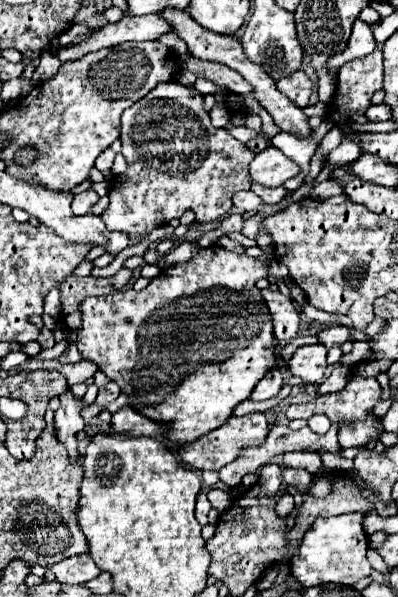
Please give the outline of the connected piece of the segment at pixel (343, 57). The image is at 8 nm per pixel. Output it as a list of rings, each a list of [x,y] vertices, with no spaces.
[[[356,20],[354,22],[354,30],[352,30],[352,36],[346,44],[346,48],[342,52],[336,52],[328,62],[326,62],[326,68],[330,70],[330,76],[334,80],[334,84],[338,82],[338,68],[354,58],[362,58],[366,54],[370,54],[372,50],[376,48],[376,40],[370,32],[370,26],[364,24],[362,20]]]

